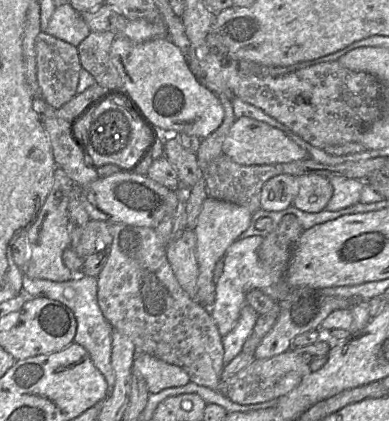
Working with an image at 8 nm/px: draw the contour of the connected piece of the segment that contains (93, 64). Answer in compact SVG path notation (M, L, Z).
M91 31L77 46L82 68L106 89L123 87L122 78L110 58L110 49L117 35L113 31Z

